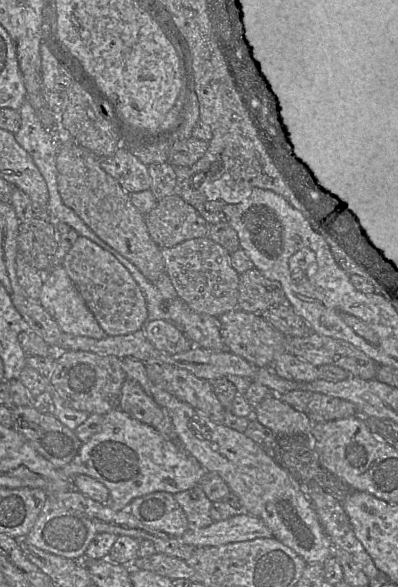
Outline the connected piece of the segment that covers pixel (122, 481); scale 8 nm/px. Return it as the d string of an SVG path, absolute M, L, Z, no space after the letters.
M117 408L103 415L100 431L82 444L72 461L61 468L61 472L69 478L78 474L85 474L99 480L109 490L108 504L110 507L114 510L125 510L129 503L137 497L154 492L167 492L173 495L195 487L206 470L192 455L181 448L179 442L163 438L151 426L138 421Z

